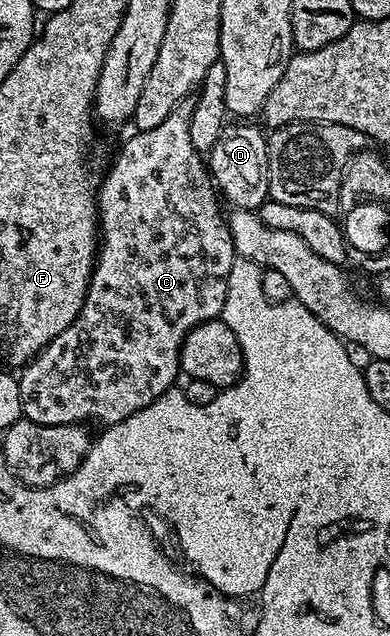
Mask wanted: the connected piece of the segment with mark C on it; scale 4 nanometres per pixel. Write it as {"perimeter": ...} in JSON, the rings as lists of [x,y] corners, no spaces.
{"perimeter":[[[195,97],[184,98],[158,128],[150,128],[143,132],[133,133],[133,138],[124,142],[124,147],[116,154],[116,163],[108,170],[104,182],[98,186],[98,249],[96,251],[96,266],[92,269],[92,279],[86,292],[86,300],[70,328],[59,336],[54,336],[42,352],[38,352],[35,358],[28,361],[27,366],[19,371],[20,395],[22,396],[22,415],[29,418],[34,424],[89,424],[88,422],[100,422],[101,427],[113,426],[126,416],[146,408],[146,404],[154,404],[158,396],[169,393],[176,382],[176,377],[181,377],[180,349],[186,340],[186,336],[203,322],[219,319],[224,313],[226,304],[226,288],[230,268],[237,260],[236,249],[232,243],[232,237],[228,231],[225,215],[220,215],[221,203],[218,201],[217,191],[210,181],[210,171],[202,157],[201,151],[194,148],[190,141],[190,116],[194,116]]]}

